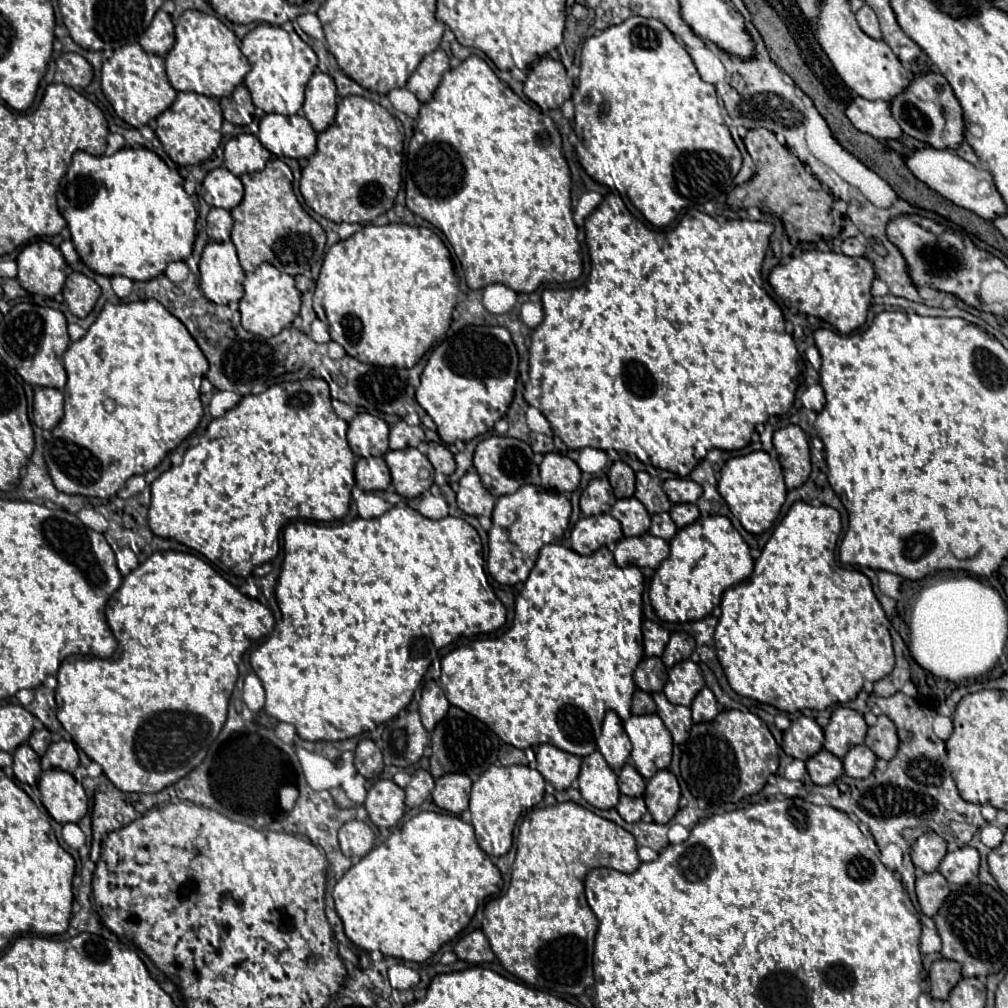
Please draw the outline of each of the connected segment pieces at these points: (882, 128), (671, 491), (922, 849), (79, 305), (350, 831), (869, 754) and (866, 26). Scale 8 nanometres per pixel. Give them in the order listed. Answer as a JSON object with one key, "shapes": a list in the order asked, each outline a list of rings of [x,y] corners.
{"shapes":[[[[855,97],[845,113],[859,131],[869,133],[877,141],[901,139],[903,135],[897,121],[889,115],[887,101],[869,101],[863,97]]],[[[667,479],[663,483],[663,491],[667,493],[671,503],[695,503],[701,497],[701,487],[691,479]]],[[[933,831],[923,833],[911,847],[911,859],[915,867],[921,867],[925,873],[931,873],[939,867],[941,859],[947,853],[947,843]]],[[[73,271],[63,287],[63,297],[69,311],[77,317],[87,317],[101,295],[101,287],[87,275]]],[[[349,821],[339,829],[339,845],[347,857],[363,857],[375,841],[373,831],[363,821]]],[[[855,745],[843,757],[843,767],[845,767],[845,773],[849,777],[863,779],[863,777],[869,777],[873,773],[875,761],[877,761],[877,757],[867,745]]],[[[863,5],[859,11],[857,11],[857,23],[859,27],[873,39],[881,39],[881,29],[879,29],[879,21],[877,21],[877,15],[875,11],[869,7],[869,5]]]]}

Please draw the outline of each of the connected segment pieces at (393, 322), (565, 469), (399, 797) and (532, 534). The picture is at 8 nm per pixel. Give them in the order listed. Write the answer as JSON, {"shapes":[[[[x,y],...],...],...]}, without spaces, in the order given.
{"shapes":[[[[371,223],[327,251],[316,280],[313,309],[327,324],[331,339],[357,361],[379,367],[411,369],[435,345],[435,341],[447,333],[457,295],[459,281],[449,249],[435,231],[405,223],[389,223],[385,227]]],[[[545,453],[543,461],[539,465],[541,469],[541,487],[553,489],[559,493],[571,493],[579,487],[581,481],[581,469],[577,463],[561,453]]],[[[379,779],[367,793],[363,807],[377,827],[393,827],[405,811],[405,791],[393,781]]],[[[535,485],[519,487],[511,495],[501,495],[493,509],[493,527],[489,529],[489,573],[497,583],[515,585],[529,577],[537,555],[545,543],[559,539],[571,515],[571,503],[565,495],[553,495]]]]}

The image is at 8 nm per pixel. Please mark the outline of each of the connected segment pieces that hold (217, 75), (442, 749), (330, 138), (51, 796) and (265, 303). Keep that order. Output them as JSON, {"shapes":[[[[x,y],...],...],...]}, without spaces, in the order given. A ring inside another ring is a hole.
{"shapes":[[[[185,11],[175,21],[175,45],[165,57],[169,83],[175,91],[195,91],[207,97],[231,95],[251,69],[239,45],[237,35],[219,17],[201,11]]],[[[449,707],[447,715],[437,723],[437,727],[431,733],[431,775],[437,779],[445,773],[465,773],[475,781],[479,779],[481,771],[497,763],[499,745],[499,737],[487,725],[483,725],[479,719],[475,719],[459,707]]],[[[343,97],[333,125],[317,135],[317,151],[303,169],[299,191],[305,203],[333,223],[371,223],[393,207],[401,187],[403,135],[395,117],[365,97]]],[[[43,771],[39,779],[41,803],[57,823],[77,823],[89,811],[89,799],[71,773]]],[[[261,263],[253,273],[245,277],[243,285],[245,285],[245,295],[239,301],[239,313],[241,313],[241,325],[249,333],[261,337],[273,337],[281,333],[285,327],[289,327],[293,319],[299,315],[301,293],[297,291],[293,277],[277,271],[271,263]]]]}

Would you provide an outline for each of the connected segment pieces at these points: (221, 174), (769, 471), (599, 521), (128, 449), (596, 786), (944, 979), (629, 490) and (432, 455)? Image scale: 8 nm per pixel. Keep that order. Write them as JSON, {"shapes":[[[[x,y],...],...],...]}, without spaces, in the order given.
{"shapes":[[[[219,167],[205,175],[201,197],[211,207],[221,207],[231,211],[243,199],[243,183],[231,171]]],[[[753,451],[749,455],[731,457],[721,469],[719,491],[721,491],[721,497],[727,501],[731,513],[741,521],[741,525],[749,533],[755,533],[755,535],[767,531],[773,525],[787,495],[781,465],[765,451]]],[[[601,513],[593,517],[581,517],[575,523],[571,531],[571,547],[579,555],[591,555],[603,545],[613,547],[613,543],[617,543],[621,537],[621,523],[609,513]]],[[[157,299],[147,301],[133,301],[133,303],[105,303],[103,311],[95,319],[95,323],[87,329],[87,335],[75,343],[69,345],[69,349],[63,355],[63,367],[67,371],[67,385],[65,385],[65,413],[59,421],[59,425],[53,429],[53,439],[45,445],[45,463],[49,469],[49,475],[55,483],[55,487],[69,495],[85,495],[85,497],[113,497],[129,477],[143,475],[151,471],[155,465],[161,463],[161,459],[167,455],[167,451],[175,449],[193,429],[199,425],[203,417],[203,405],[199,399],[199,383],[209,369],[209,363],[201,353],[199,345],[187,331],[187,327],[171,315]]],[[[599,751],[581,759],[579,773],[579,791],[587,803],[597,809],[611,809],[619,801],[617,775],[607,765],[605,757]]],[[[949,959],[933,961],[933,965],[929,969],[931,997],[945,1001],[959,979],[961,979],[961,963],[949,961]]],[[[613,461],[613,465],[609,467],[609,483],[611,483],[613,495],[617,499],[633,497],[633,493],[635,493],[635,473],[623,461]]],[[[429,443],[427,447],[427,457],[431,461],[431,465],[435,467],[435,471],[443,473],[443,475],[451,475],[455,471],[455,459],[453,453],[439,443]]]]}

